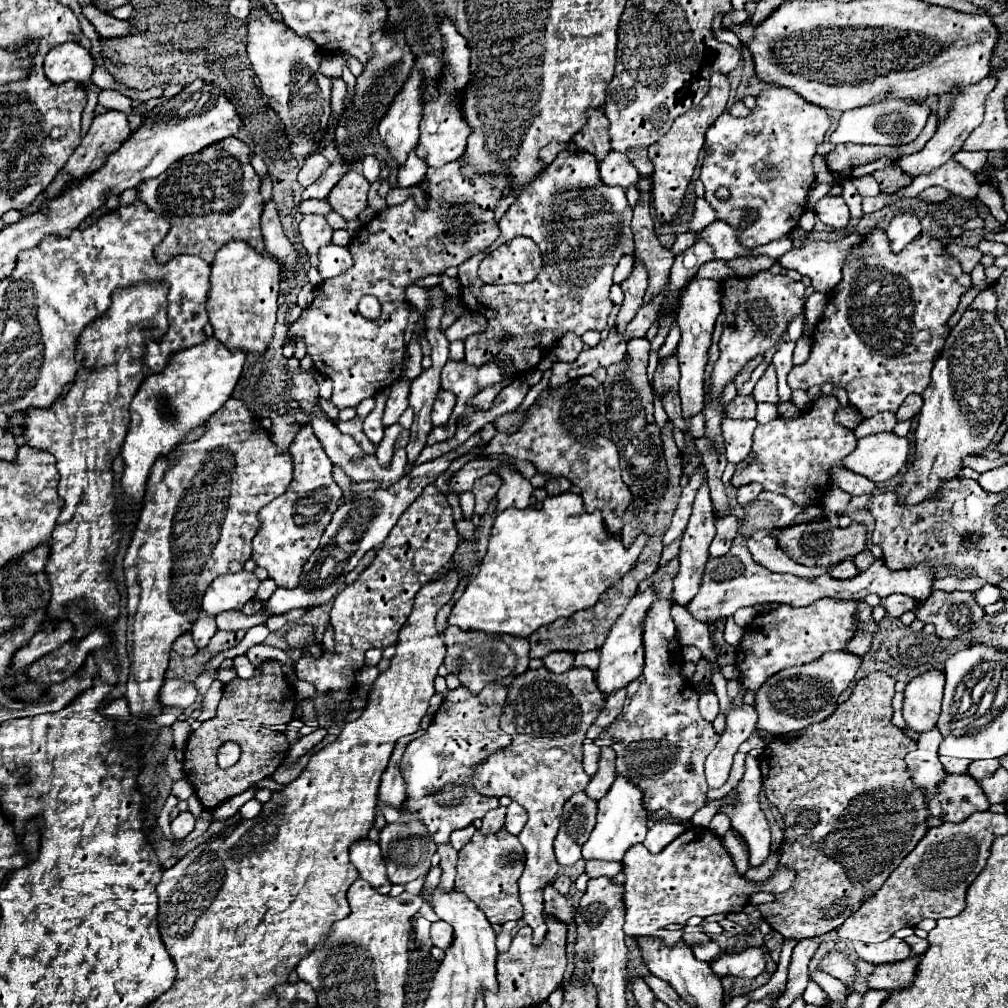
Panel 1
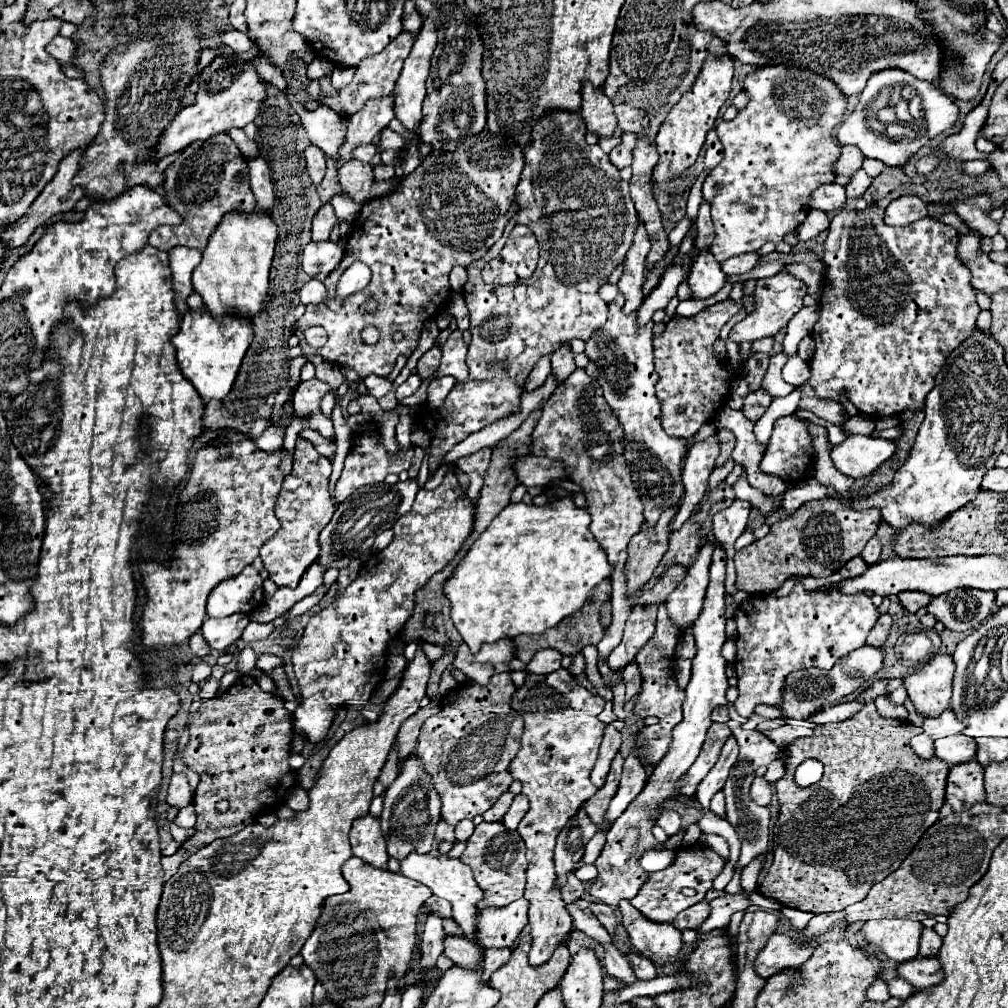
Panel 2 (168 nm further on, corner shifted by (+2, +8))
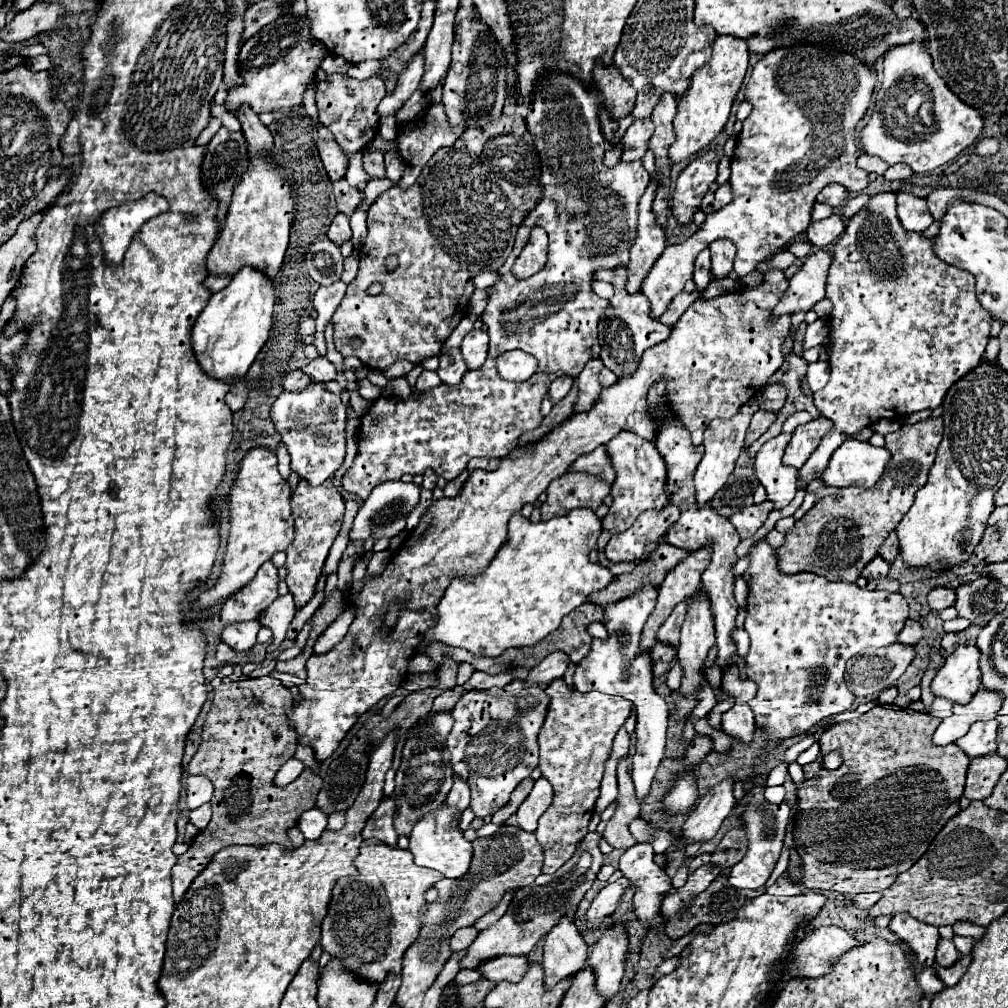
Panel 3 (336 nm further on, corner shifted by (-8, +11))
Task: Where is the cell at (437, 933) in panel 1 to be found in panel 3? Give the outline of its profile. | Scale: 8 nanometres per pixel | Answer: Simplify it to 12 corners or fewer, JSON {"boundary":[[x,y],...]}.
{"boundary":[[526,955],[496,957],[478,971],[494,983],[522,981]]}

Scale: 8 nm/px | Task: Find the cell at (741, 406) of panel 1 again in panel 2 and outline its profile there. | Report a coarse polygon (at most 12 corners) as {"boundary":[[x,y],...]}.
{"boundary":[[766,390],[748,392],[742,414],[752,422],[768,408],[772,396]]}

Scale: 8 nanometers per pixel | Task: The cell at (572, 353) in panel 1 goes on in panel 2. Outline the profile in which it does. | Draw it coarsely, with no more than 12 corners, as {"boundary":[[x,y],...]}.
{"boundary":[[562,346],[552,356],[552,372],[562,382],[574,370],[570,346]]}

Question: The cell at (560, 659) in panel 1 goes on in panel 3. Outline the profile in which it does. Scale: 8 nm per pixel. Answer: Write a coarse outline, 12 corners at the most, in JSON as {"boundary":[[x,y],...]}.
{"boundary":[[554,651],[536,665],[526,685],[560,679],[570,665],[566,653]]}

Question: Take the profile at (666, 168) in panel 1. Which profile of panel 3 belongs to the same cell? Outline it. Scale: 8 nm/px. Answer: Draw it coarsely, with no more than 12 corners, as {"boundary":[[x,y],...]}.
{"boundary":[[718,35],[674,117],[670,161],[724,129],[748,71],[744,39]]}

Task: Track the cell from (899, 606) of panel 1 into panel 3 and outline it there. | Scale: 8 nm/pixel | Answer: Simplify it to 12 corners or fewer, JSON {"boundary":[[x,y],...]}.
{"boundary":[[938,587],[928,595],[928,605],[942,611],[956,603],[954,589]]}

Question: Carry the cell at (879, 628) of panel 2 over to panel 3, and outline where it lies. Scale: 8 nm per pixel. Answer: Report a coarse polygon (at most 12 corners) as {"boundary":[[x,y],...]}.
{"boundary":[[908,619],[900,631],[898,641],[904,645],[916,645],[922,641],[918,621]]}

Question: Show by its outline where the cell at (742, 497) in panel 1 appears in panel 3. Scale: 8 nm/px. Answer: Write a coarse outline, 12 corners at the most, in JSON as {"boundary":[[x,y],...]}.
{"boundary":[[790,435],[756,455],[756,477],[776,509],[796,495],[796,469],[782,463]]}

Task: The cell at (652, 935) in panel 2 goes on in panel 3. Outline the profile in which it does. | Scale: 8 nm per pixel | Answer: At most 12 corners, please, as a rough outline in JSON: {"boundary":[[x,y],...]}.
{"boundary":[[636,843],[620,857],[632,879],[634,909],[656,929],[664,917],[658,901],[672,889],[670,877],[652,861],[650,843]]}

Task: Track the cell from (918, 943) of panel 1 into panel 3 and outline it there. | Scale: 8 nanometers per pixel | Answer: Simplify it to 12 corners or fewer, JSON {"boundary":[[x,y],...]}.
{"boundary":[[940,939],[936,963],[950,967],[960,953],[950,939]]}

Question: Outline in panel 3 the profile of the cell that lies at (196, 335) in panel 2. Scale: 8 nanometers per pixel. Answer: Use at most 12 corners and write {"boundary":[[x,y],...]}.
{"boundary":[[240,269],[192,329],[200,367],[244,377],[268,341],[274,281]]}

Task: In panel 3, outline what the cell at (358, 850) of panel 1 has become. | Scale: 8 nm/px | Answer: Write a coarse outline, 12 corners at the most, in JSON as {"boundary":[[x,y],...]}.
{"boundary":[[386,797],[368,819],[362,837],[398,843],[396,803]]}

